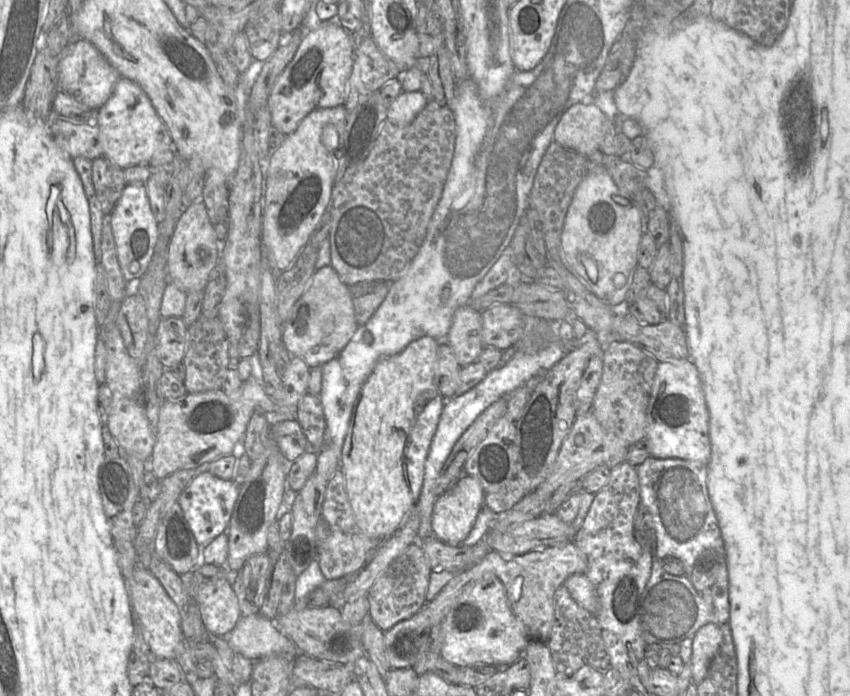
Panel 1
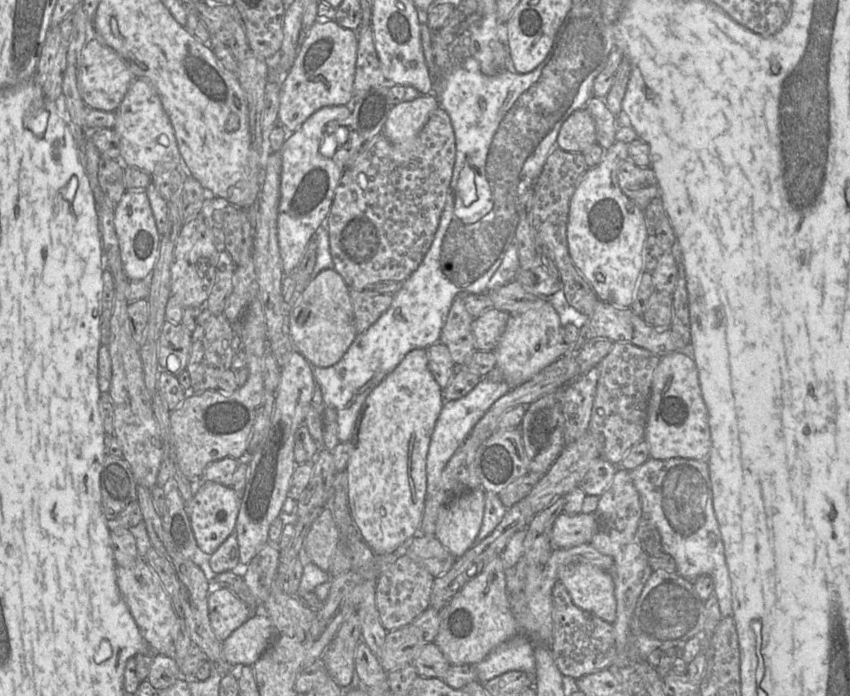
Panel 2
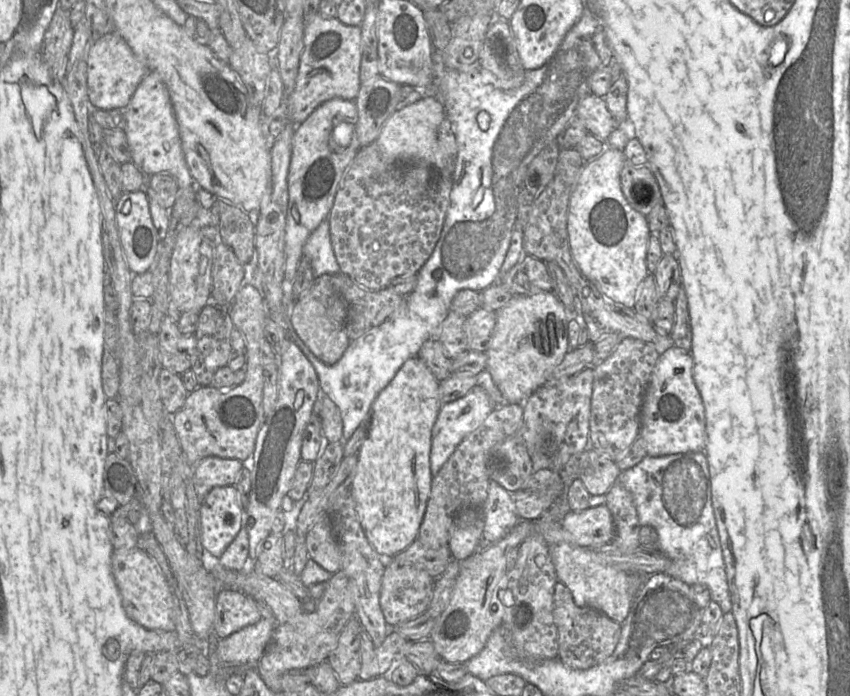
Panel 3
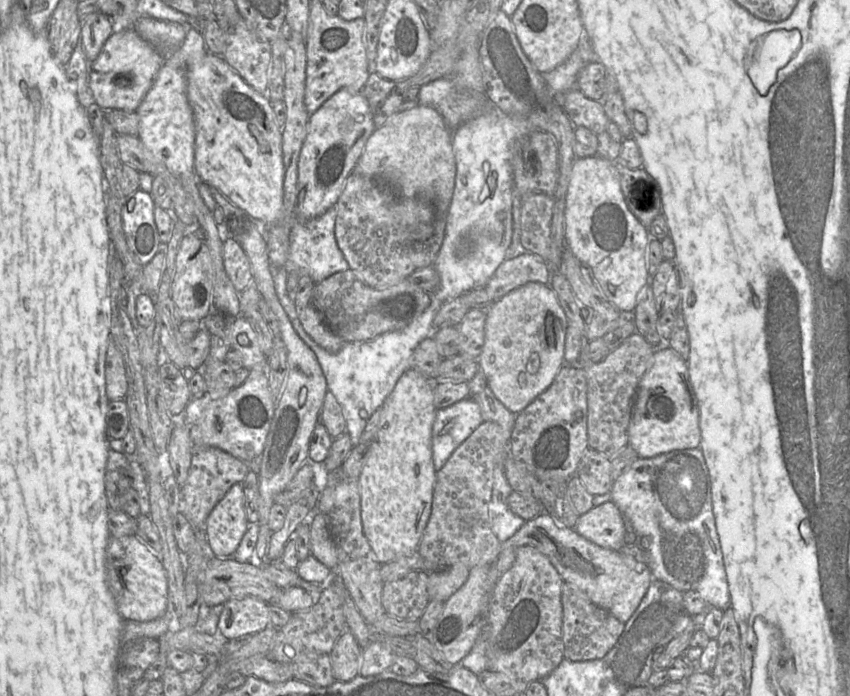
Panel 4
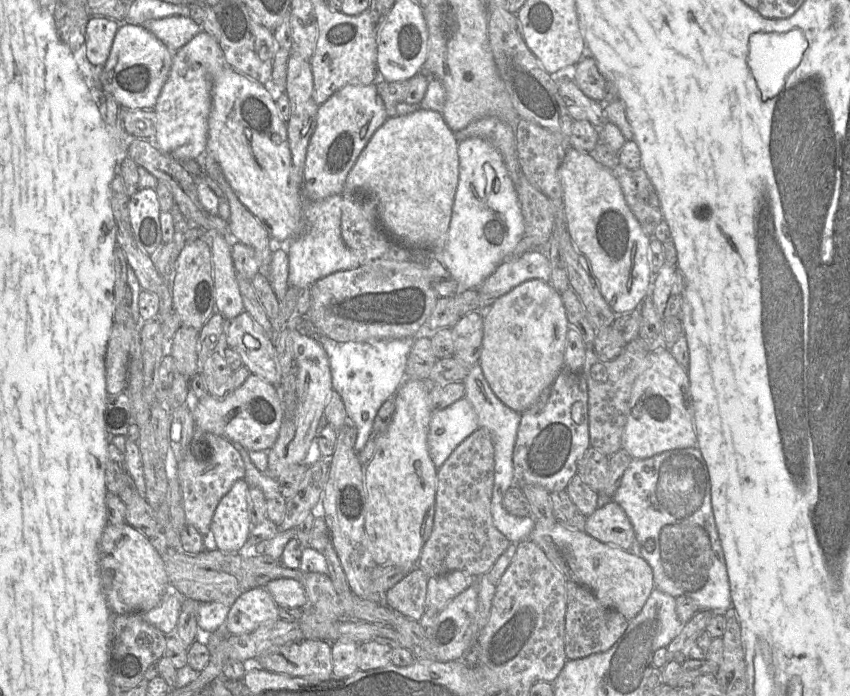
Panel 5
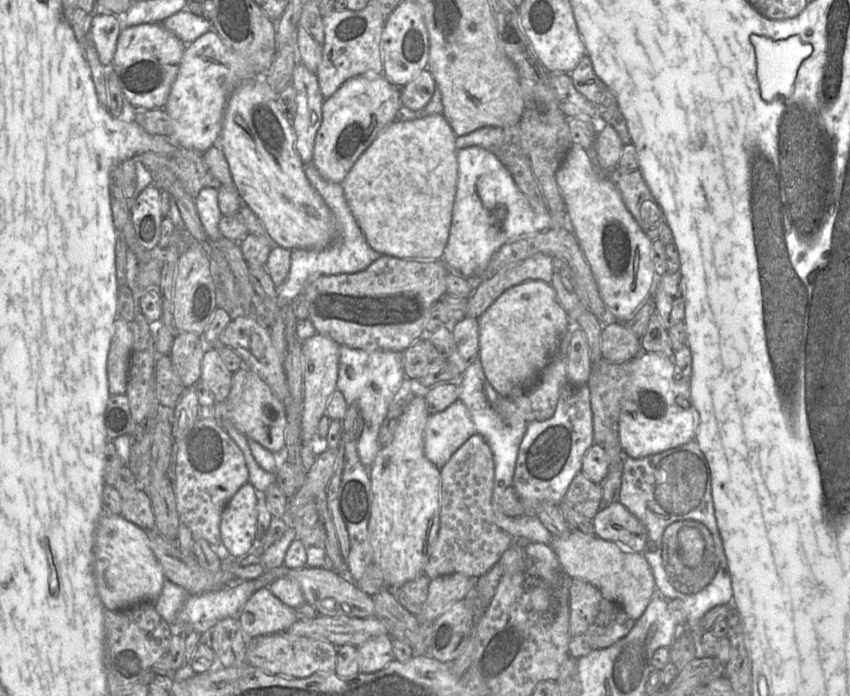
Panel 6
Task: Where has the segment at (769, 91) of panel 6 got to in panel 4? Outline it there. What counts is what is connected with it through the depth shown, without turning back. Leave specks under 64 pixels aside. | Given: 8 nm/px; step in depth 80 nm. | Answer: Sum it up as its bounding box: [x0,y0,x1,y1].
[748,29,801,95]

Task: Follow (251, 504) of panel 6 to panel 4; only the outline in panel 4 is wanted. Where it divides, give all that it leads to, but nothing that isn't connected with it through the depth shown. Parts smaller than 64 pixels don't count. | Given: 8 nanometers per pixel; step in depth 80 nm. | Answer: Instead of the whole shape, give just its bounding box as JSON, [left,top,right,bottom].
[206,483,248,559]

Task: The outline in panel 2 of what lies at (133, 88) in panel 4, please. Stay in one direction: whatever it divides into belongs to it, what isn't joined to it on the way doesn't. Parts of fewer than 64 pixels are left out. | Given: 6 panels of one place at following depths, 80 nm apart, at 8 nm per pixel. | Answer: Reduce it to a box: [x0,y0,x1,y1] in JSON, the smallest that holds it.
[77,37,136,112]

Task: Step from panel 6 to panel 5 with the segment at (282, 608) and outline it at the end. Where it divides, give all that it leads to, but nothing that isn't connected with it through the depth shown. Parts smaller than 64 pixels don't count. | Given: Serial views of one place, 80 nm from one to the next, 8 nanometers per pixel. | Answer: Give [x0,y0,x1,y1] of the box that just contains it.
[225,587,278,635]

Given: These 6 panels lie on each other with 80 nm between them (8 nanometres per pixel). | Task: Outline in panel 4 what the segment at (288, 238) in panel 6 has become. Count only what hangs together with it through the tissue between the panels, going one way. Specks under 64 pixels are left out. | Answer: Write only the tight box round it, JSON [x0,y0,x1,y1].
[187,52,284,226]

